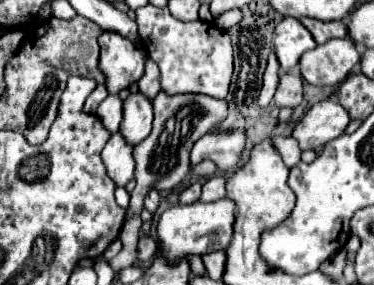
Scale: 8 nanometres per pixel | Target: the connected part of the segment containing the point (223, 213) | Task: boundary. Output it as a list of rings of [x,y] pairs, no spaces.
[[[221,198],[215,202],[195,202],[195,204],[177,204],[167,208],[157,222],[157,242],[165,258],[185,258],[187,254],[207,254],[215,250],[225,250],[231,244],[235,222],[235,200]]]

